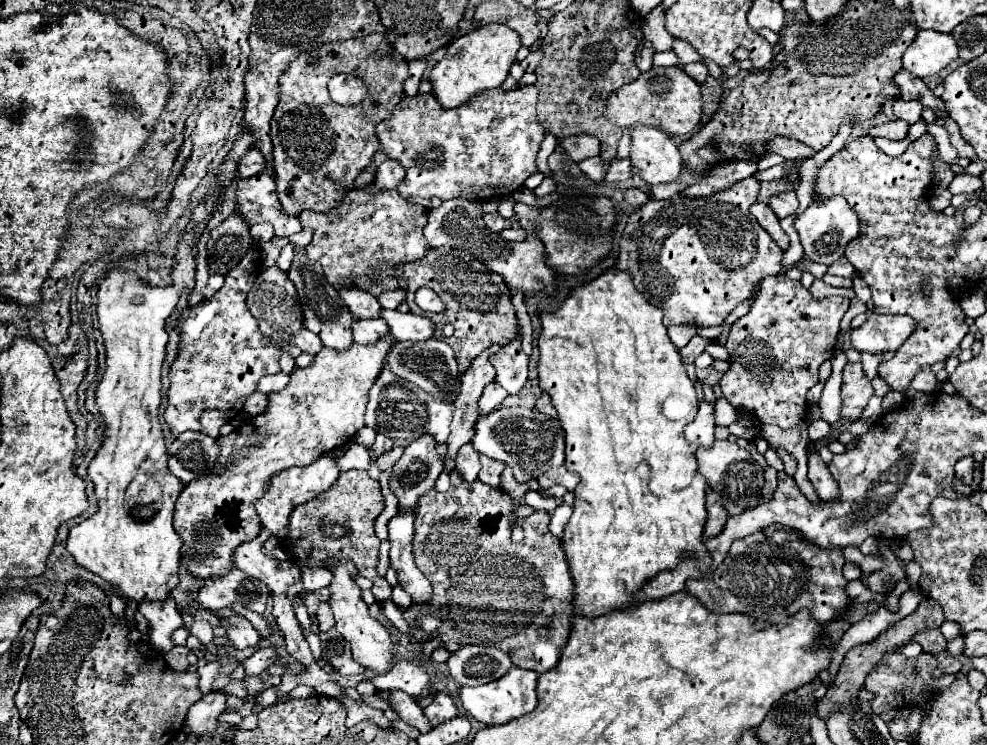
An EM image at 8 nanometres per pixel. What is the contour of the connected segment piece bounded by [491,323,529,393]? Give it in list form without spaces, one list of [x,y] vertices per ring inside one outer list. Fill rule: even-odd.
[[[517,323],[517,337],[507,343],[497,355],[491,357],[491,365],[497,371],[497,383],[507,391],[507,393],[517,393],[527,381],[527,365],[529,357],[525,355],[521,348],[521,325]]]

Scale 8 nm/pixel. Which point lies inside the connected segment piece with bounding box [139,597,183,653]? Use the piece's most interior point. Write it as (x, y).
(163, 617)

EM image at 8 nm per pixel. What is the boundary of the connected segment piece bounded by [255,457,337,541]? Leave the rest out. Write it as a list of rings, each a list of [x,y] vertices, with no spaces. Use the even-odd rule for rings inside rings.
[[[319,457],[317,461],[313,461],[313,465],[283,469],[281,473],[275,473],[269,481],[267,493],[255,501],[255,509],[261,519],[261,525],[269,529],[279,541],[283,541],[289,533],[289,513],[293,511],[293,507],[311,501],[319,493],[327,491],[335,481],[337,481],[337,467],[335,467],[335,459],[331,457]]]

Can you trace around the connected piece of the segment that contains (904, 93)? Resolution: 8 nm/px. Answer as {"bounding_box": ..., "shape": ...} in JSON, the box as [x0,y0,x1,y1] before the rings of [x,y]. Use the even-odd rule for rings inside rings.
{"bounding_box":[893,69,943,111],"shape":[[[907,69],[899,71],[893,81],[895,81],[895,83],[899,85],[899,89],[901,89],[901,99],[905,99],[905,101],[915,99],[915,101],[921,101],[921,105],[931,107],[933,111],[937,111],[937,109],[943,111],[943,101],[941,101],[939,97],[935,97],[933,91],[931,91],[921,79],[913,77]]]}

